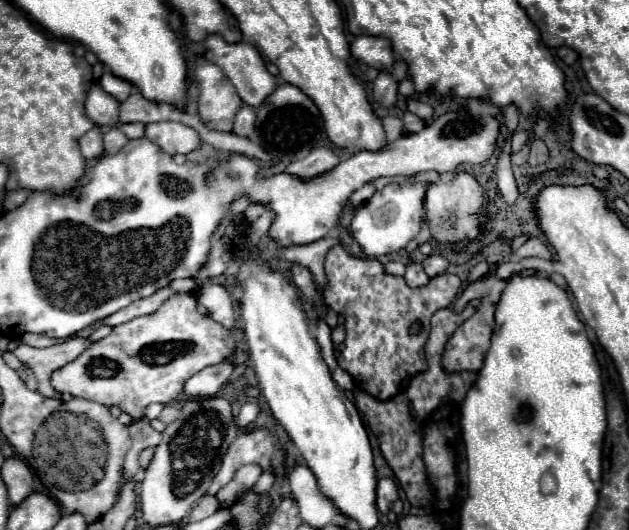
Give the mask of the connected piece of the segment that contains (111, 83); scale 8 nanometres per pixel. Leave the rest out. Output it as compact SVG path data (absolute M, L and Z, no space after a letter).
M104 71L104 75L100 77L100 85L102 85L102 89L106 91L106 93L110 93L110 95L114 95L120 103L130 95L130 91L132 91L132 83L128 83L126 79L120 79L120 77L116 77L116 75L112 75L110 71Z

